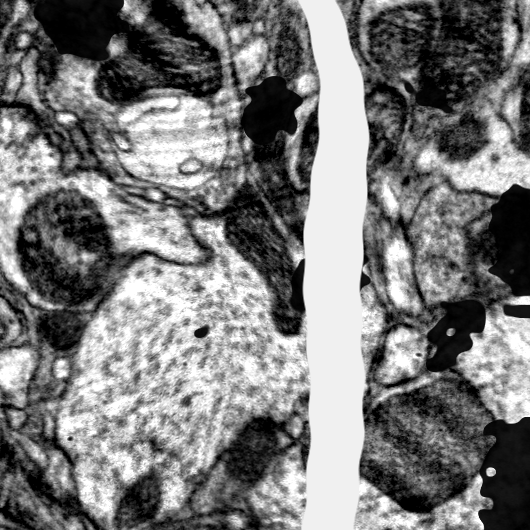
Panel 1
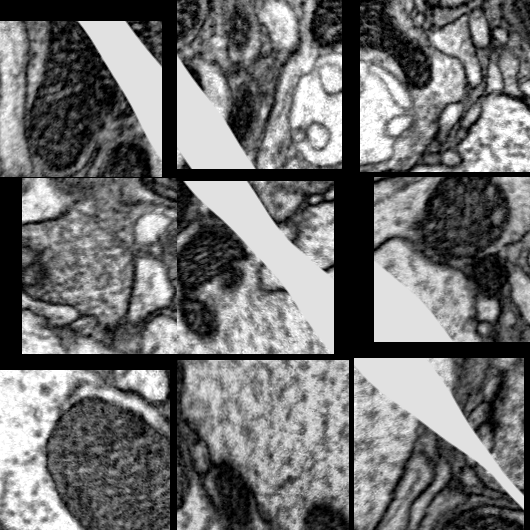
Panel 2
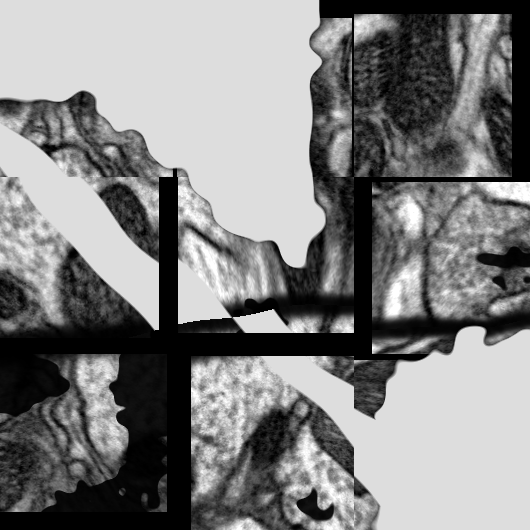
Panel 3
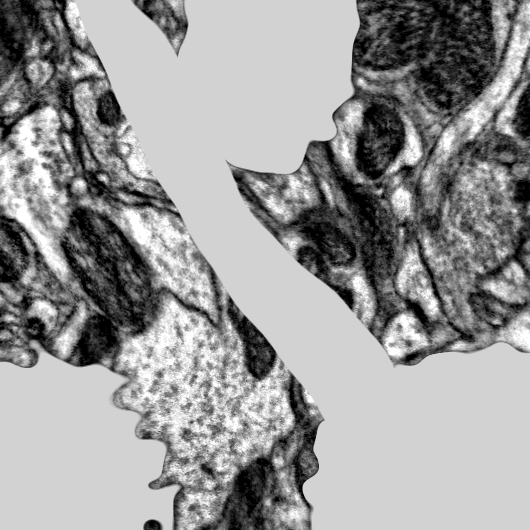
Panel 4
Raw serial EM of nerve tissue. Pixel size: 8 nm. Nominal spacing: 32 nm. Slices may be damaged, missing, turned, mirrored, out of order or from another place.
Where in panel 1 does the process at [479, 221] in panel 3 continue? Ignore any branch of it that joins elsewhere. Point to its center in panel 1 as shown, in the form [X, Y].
[440, 238]

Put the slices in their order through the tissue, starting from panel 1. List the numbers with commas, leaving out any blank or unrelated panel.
1, 3, 2, 4

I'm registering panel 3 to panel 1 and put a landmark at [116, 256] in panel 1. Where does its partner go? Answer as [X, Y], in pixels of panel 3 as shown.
[152, 237]

